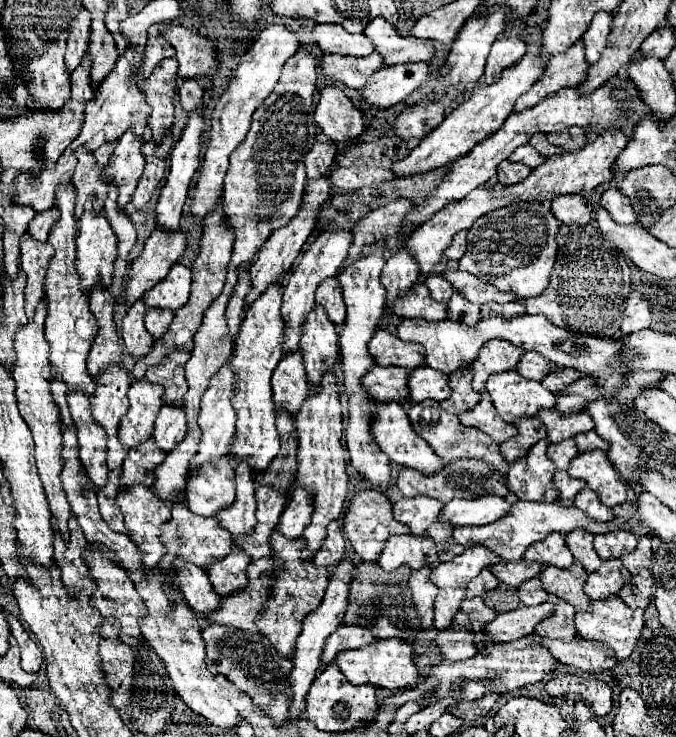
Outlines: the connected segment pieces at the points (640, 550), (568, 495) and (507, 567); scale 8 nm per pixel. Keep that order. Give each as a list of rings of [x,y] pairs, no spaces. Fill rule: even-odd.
[[[639,537],[639,545],[633,553],[627,553],[625,557],[621,557],[623,565],[631,571],[631,575],[637,575],[643,567],[649,567],[653,559],[653,551],[651,551],[651,539],[649,537]]]
[[[555,471],[553,483],[557,485],[557,491],[559,491],[559,501],[557,503],[565,505],[565,507],[573,505],[575,495],[585,487],[585,481],[571,477],[567,471]]]
[[[519,559],[519,561],[505,561],[501,565],[493,565],[493,575],[511,585],[511,587],[519,587],[519,583],[531,579],[531,577],[537,577],[539,573],[525,573],[525,559]]]

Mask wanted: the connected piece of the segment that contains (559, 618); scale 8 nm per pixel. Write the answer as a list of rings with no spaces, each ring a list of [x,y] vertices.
[[[553,597],[553,603],[555,603],[555,615],[549,617],[549,621],[541,621],[541,625],[537,625],[535,633],[541,637],[549,637],[549,639],[573,641],[573,637],[577,635],[573,617],[577,611],[573,609],[573,605],[559,601],[557,597]]]

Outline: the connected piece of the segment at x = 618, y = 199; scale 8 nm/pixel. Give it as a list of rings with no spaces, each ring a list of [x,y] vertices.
[[[615,187],[607,189],[601,197],[601,207],[609,211],[609,215],[613,217],[615,223],[619,225],[633,225],[637,223],[637,215],[629,203],[629,199]]]

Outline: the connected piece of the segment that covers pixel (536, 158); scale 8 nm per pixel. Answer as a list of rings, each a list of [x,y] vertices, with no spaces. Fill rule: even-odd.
[[[521,145],[517,147],[511,155],[509,155],[509,161],[515,161],[515,163],[525,163],[525,165],[541,165],[545,161],[545,157],[541,157],[531,145]]]

